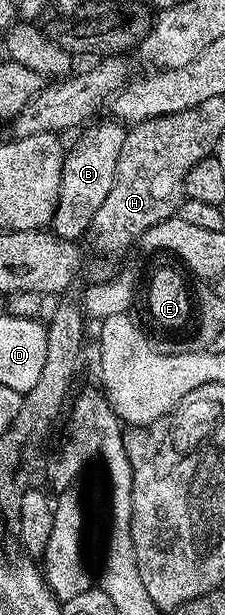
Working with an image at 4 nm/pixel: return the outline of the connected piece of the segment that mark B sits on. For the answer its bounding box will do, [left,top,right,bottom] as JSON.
[52,121,127,240]

